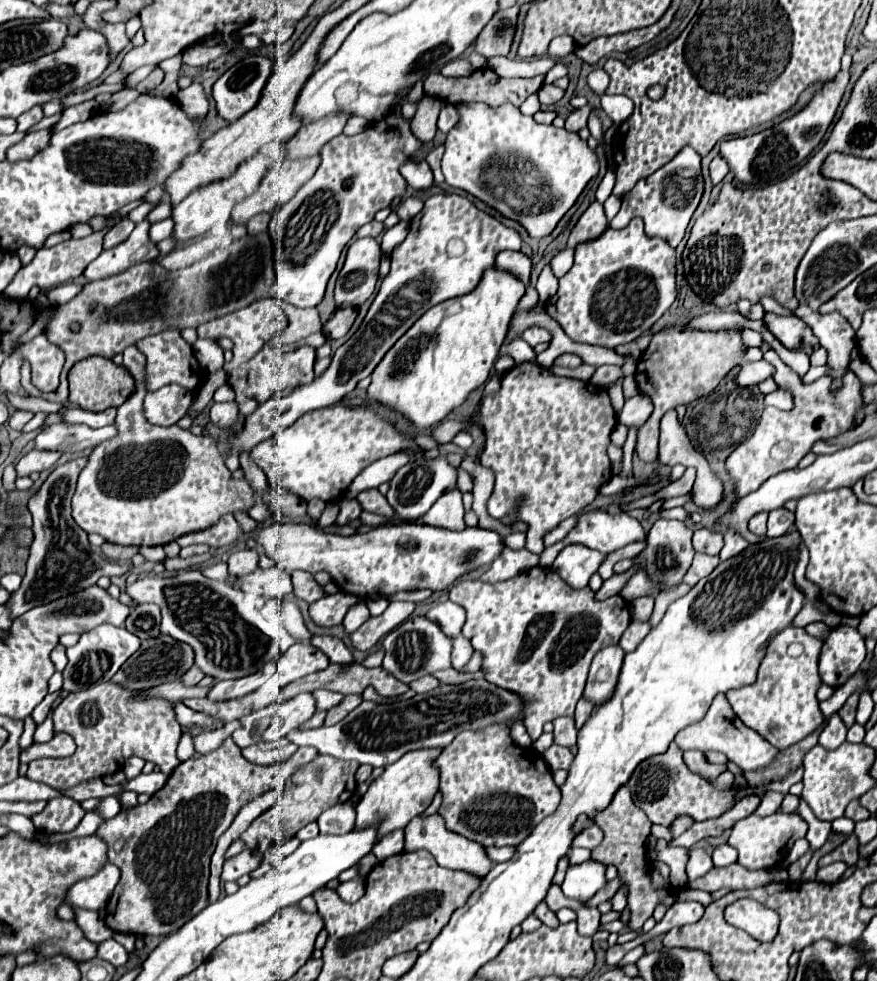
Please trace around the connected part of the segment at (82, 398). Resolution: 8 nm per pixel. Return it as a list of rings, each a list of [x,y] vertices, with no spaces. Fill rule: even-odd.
[[[98,356],[78,362],[76,368],[72,368],[68,380],[70,380],[70,402],[84,410],[92,410],[92,412],[102,412],[106,408],[118,408],[136,390],[134,378],[124,366],[116,366],[112,360],[98,358]]]

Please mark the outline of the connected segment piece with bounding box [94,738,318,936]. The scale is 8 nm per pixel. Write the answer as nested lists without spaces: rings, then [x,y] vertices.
[[[226,738],[220,748],[208,752],[198,758],[190,758],[170,774],[164,788],[160,788],[146,804],[136,806],[132,810],[122,810],[108,822],[102,822],[94,832],[100,836],[108,846],[108,862],[120,868],[120,884],[116,884],[114,894],[106,906],[106,926],[112,932],[124,934],[144,934],[144,936],[168,936],[184,926],[192,916],[204,910],[208,902],[208,866],[210,856],[216,848],[216,840],[222,832],[232,824],[234,816],[256,796],[264,794],[266,790],[276,790],[278,798],[284,794],[288,776],[296,772],[296,768],[316,756],[316,748],[298,748],[292,758],[280,764],[270,766],[256,766],[248,764],[248,760],[240,754],[240,748],[234,744],[232,738]]]

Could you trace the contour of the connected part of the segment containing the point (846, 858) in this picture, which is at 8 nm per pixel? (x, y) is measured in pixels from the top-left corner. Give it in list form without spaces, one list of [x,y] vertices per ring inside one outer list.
[[[854,834],[842,846],[838,846],[830,854],[822,856],[820,862],[818,862],[818,866],[828,866],[832,862],[846,862],[848,866],[854,866],[858,862],[858,840],[856,840]]]

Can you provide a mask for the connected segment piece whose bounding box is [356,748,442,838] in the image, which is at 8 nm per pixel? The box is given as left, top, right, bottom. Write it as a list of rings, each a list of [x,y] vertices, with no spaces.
[[[440,748],[412,750],[412,752],[404,754],[398,762],[386,766],[382,776],[378,776],[370,784],[368,792],[360,798],[360,802],[356,806],[356,812],[358,812],[356,830],[370,826],[378,818],[384,818],[380,828],[378,828],[378,838],[382,838],[396,828],[406,828],[406,824],[414,816],[420,816],[432,804],[432,800],[438,792],[438,776],[440,774],[438,774],[438,768],[434,766],[434,762],[436,762],[440,752],[442,752]]]

